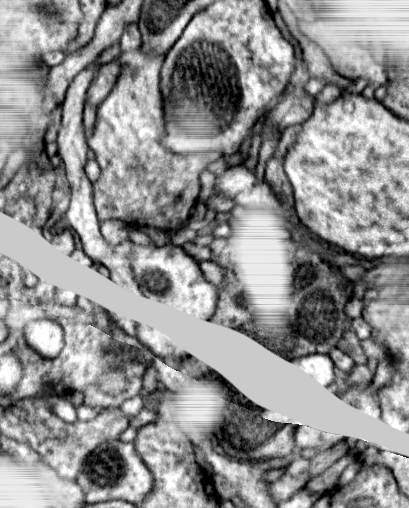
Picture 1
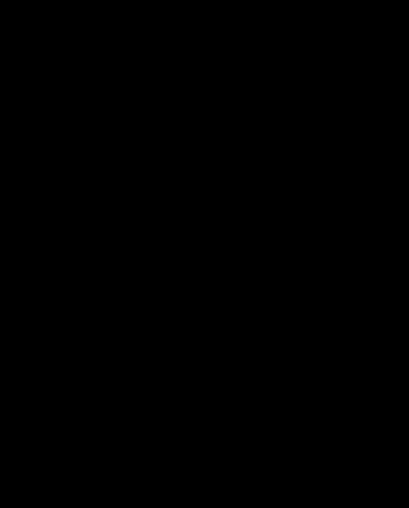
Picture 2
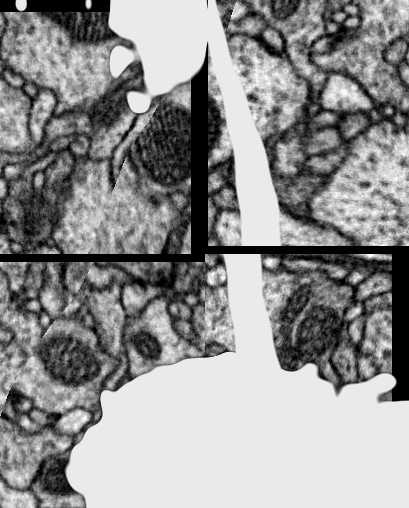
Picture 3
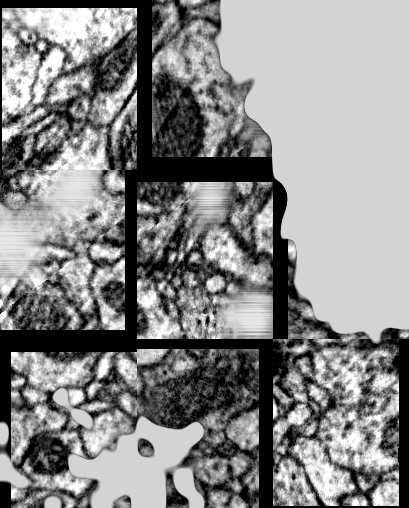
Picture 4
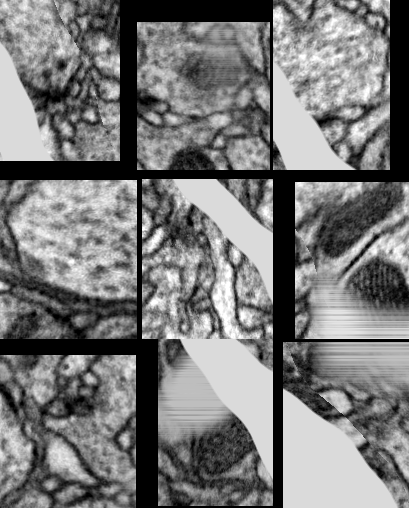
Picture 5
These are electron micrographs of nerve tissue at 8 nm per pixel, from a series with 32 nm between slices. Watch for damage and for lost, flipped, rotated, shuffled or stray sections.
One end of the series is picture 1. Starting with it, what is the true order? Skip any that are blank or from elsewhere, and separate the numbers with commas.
1, 5, 4, 3

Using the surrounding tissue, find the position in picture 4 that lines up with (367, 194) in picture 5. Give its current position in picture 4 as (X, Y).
(126, 34)

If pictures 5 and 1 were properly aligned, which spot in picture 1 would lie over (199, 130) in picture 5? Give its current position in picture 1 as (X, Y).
(111, 423)

